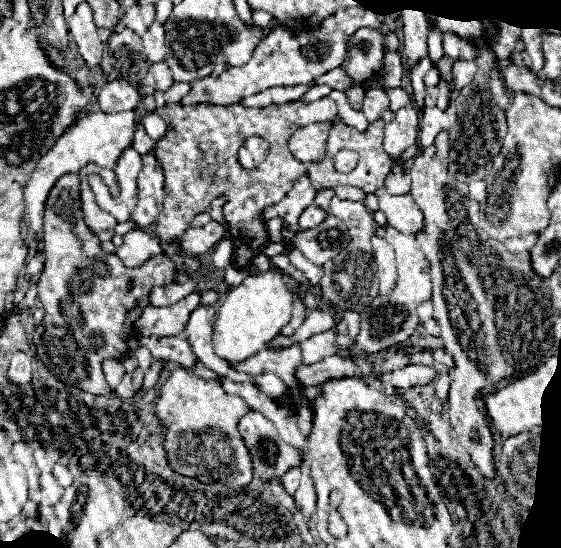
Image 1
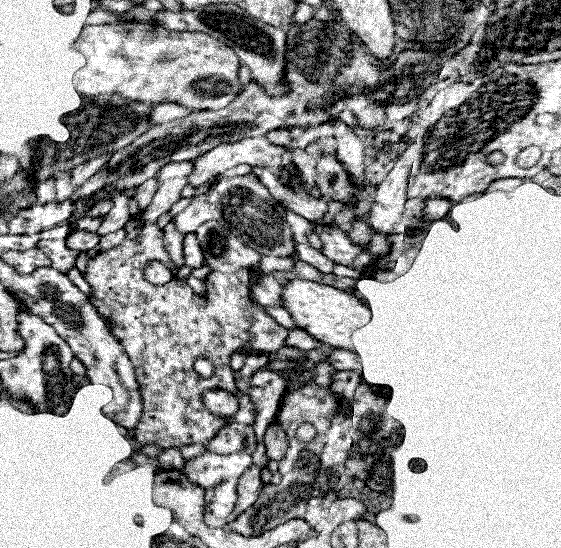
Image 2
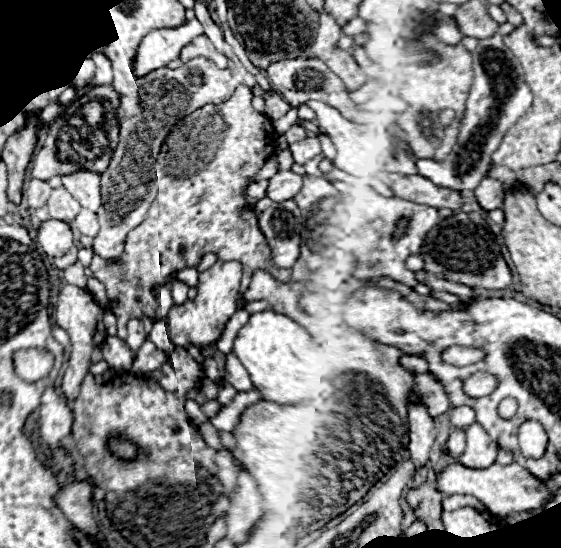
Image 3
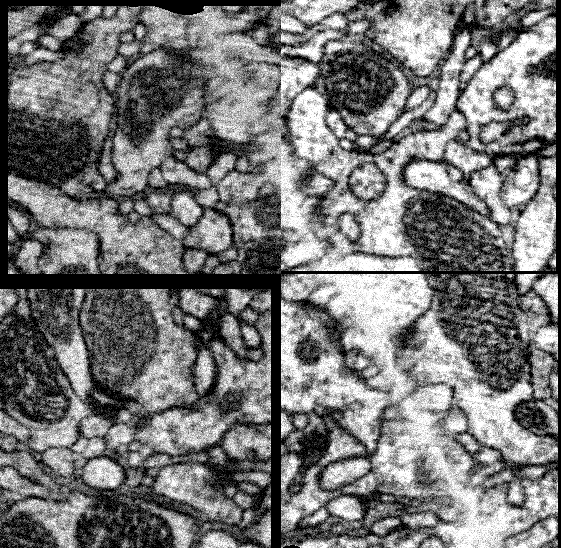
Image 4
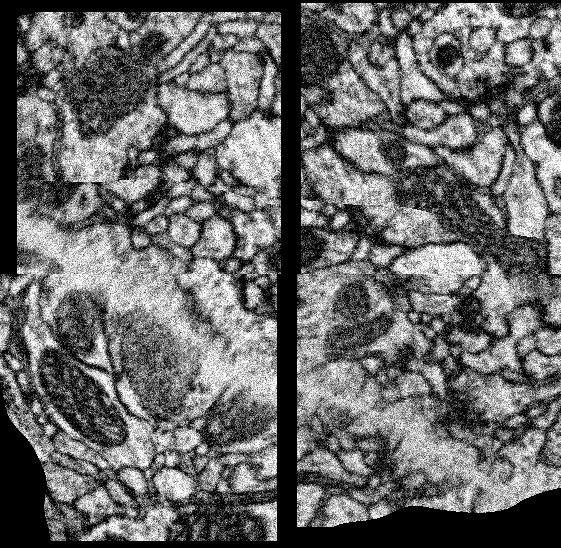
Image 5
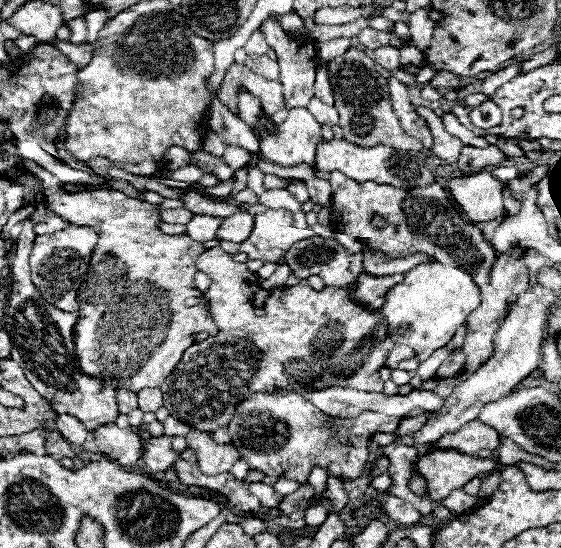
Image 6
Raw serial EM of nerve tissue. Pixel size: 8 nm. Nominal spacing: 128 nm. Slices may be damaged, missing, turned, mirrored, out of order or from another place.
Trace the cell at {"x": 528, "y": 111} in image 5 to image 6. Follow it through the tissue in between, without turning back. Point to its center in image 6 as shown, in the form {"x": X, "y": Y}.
{"x": 504, "y": 174}

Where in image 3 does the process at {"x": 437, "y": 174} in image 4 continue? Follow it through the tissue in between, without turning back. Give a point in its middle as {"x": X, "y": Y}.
{"x": 422, "y": 432}

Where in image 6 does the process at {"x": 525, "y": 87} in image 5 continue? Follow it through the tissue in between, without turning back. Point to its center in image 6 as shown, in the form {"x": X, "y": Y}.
{"x": 551, "y": 145}

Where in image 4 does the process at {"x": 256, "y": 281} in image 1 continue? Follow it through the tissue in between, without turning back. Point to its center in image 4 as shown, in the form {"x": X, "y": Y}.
{"x": 388, "y": 296}

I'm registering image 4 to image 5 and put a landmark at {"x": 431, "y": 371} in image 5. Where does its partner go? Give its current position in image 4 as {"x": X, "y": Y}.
{"x": 371, "y": 432}

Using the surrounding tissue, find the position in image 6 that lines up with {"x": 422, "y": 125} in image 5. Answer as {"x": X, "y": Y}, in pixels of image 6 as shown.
{"x": 444, "y": 161}

